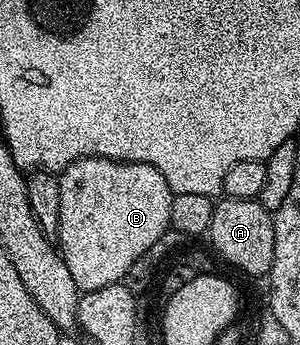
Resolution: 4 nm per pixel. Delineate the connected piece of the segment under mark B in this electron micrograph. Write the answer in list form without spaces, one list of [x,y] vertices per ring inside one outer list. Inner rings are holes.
[[[83,157],[60,171],[56,241],[82,292],[121,282],[131,264],[170,229],[173,191],[146,162]],[[61,241],[61,242],[60,242]]]

